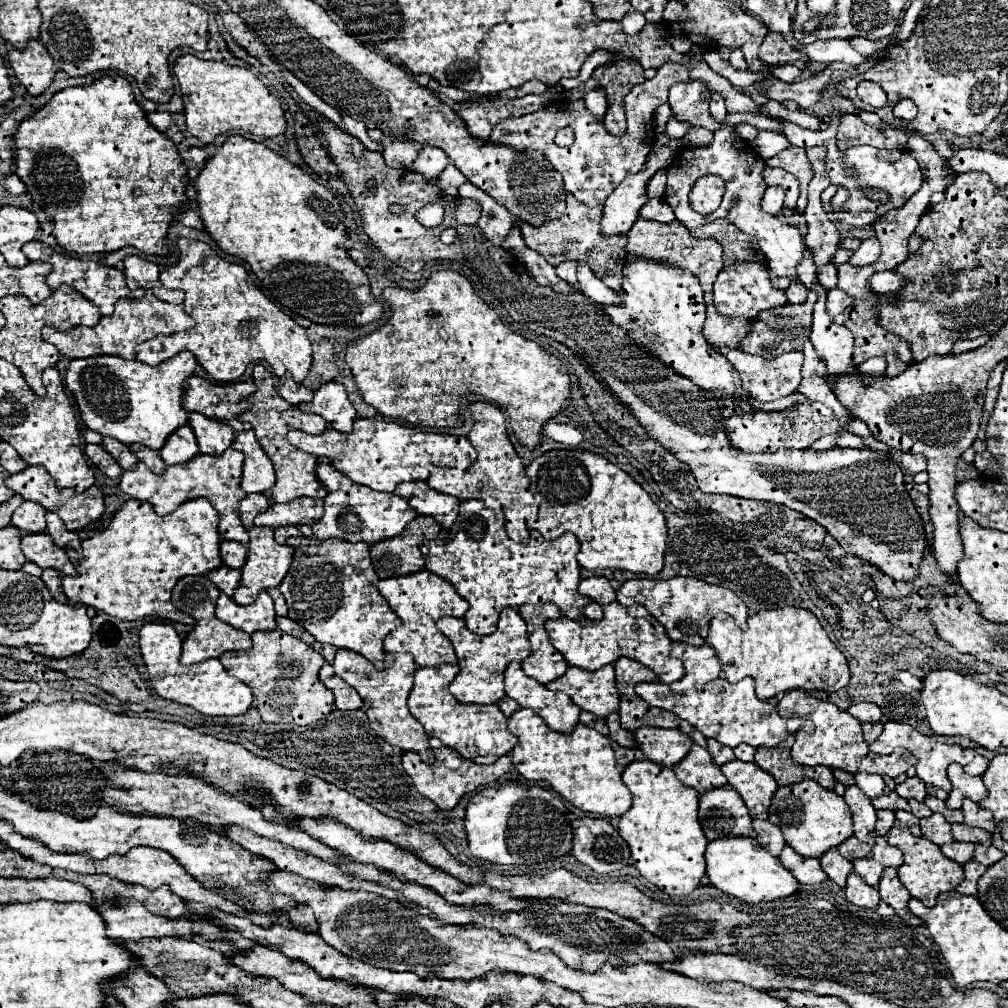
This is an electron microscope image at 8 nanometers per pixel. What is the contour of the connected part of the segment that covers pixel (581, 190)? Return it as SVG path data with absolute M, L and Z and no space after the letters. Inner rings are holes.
M668 61L666 65L658 69L658 75L654 79L648 79L642 85L636 85L624 97L624 113L628 119L628 129L620 137L610 135L604 129L604 119L594 117L590 111L586 111L584 99L578 99L578 101L560 99L560 101L550 103L546 109L540 109L538 113L530 113L526 117L516 117L516 119L498 123L490 139L494 143L510 145L518 151L542 149L546 153L546 159L554 165L554 169L562 173L566 189L580 203L590 201L590 207L604 205L606 195L610 195L626 179L626 175L640 171L640 167L646 163L646 157L652 147L652 139L656 137L654 127L652 127L652 113L662 103L668 101L668 89L674 83L688 81L688 75L690 75L690 67ZM562 127L570 127L576 133L576 137L582 137L582 141L574 141L574 145L562 147L562 149L554 145L554 135Z

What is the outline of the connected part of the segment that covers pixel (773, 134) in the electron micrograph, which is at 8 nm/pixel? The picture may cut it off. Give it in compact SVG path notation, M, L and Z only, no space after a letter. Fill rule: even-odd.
M760 129L758 135L756 135L756 139L754 139L754 147L762 155L762 159L770 159L770 157L778 155L780 151L784 151L786 147L790 147L790 143L778 131Z

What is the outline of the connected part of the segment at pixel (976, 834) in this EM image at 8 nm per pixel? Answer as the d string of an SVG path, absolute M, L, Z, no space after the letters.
M954 823L952 825L952 835L956 841L970 841L970 843L980 843L980 845L992 845L992 835L984 829L976 829L964 823Z

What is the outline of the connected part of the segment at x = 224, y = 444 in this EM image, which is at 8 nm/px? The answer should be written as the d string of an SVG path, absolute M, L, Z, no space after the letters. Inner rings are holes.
M190 413L188 419L190 419L190 427L198 439L200 453L220 455L232 445L234 437L236 437L236 431L222 421L208 419L206 415L200 415L200 413Z

